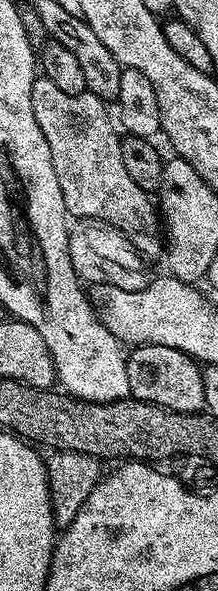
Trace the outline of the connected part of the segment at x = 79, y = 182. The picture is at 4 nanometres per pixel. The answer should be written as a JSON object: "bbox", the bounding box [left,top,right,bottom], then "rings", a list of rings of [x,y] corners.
{"bbox":[32,76,164,259],"rings":[[[45,76],[35,77],[32,84],[32,108],[36,112],[36,124],[40,126],[40,132],[44,132],[44,140],[48,140],[48,148],[52,152],[52,168],[56,168],[56,180],[60,180],[60,192],[64,192],[67,211],[78,220],[95,218],[120,228],[120,232],[124,232],[124,236],[132,240],[132,244],[142,253],[143,258],[161,259],[164,254],[164,226],[160,221],[159,207],[155,199],[142,190],[140,184],[133,182],[132,176],[128,176],[124,159],[120,157],[122,138],[118,130],[118,134],[114,131],[114,126],[106,115],[106,106],[107,103],[103,99],[89,92],[68,96],[68,92],[56,88],[56,84],[52,84],[52,80]]]}

